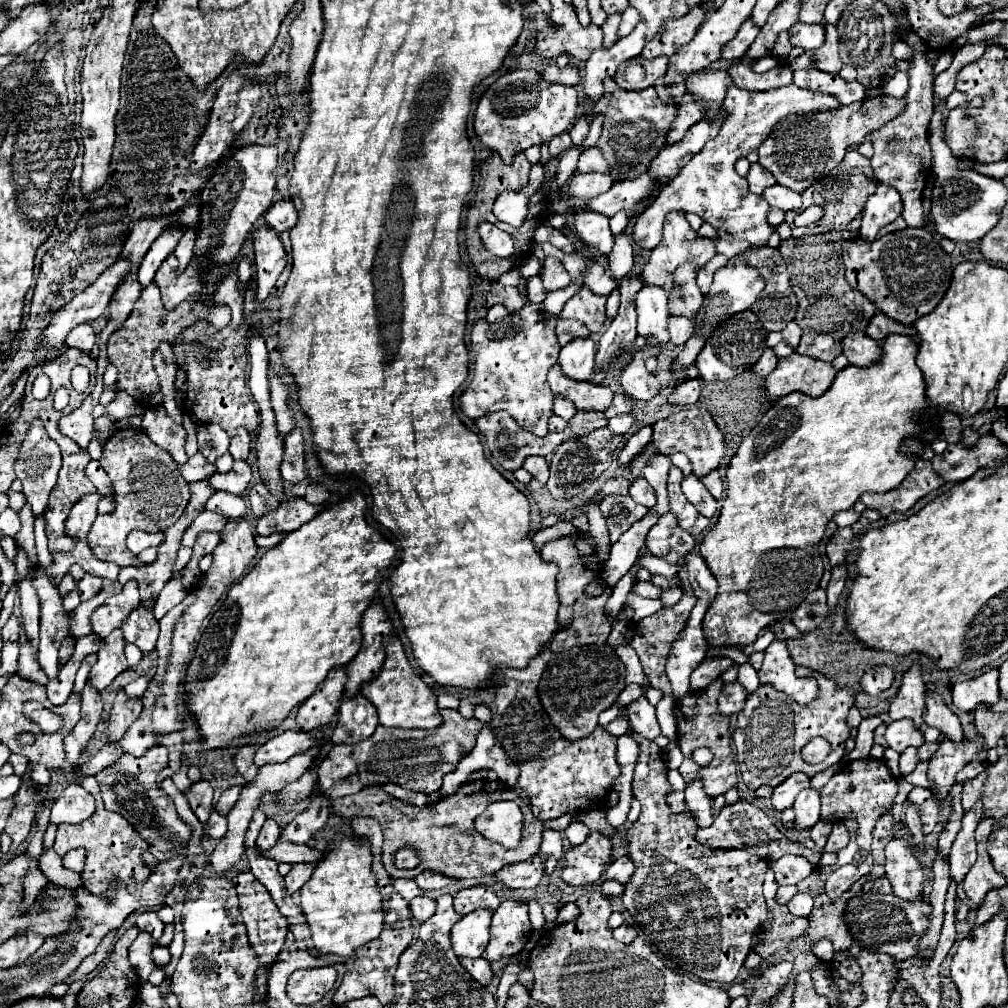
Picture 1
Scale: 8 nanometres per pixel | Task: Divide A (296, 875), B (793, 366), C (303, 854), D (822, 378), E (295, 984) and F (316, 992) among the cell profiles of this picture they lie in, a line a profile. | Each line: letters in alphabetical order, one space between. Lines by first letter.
A
B D
C
E F

